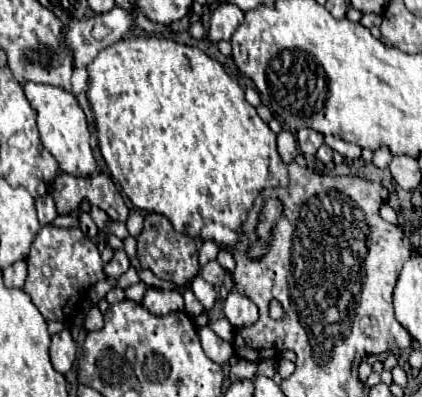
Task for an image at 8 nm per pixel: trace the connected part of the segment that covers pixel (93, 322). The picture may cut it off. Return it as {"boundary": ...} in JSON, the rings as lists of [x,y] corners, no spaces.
{"boundary":[[[93,306],[85,318],[85,330],[99,330],[103,326],[103,314],[97,306]]]}

